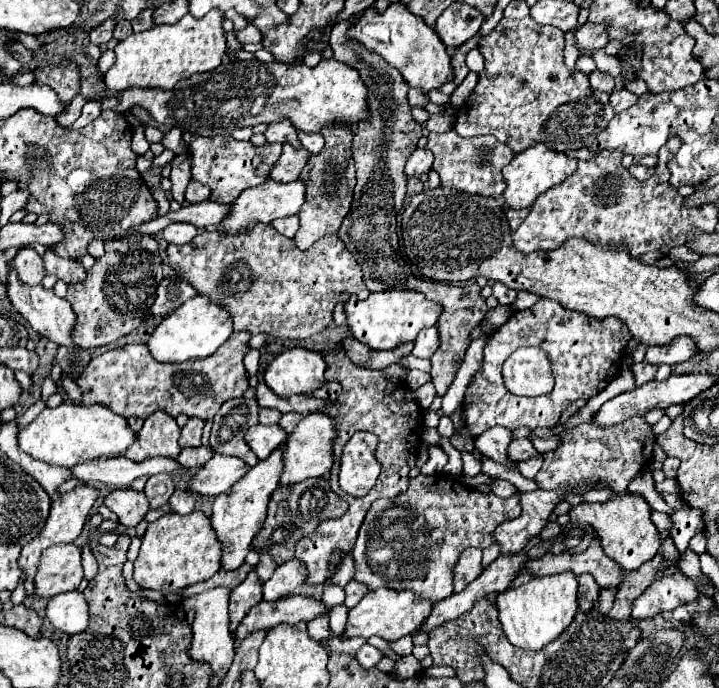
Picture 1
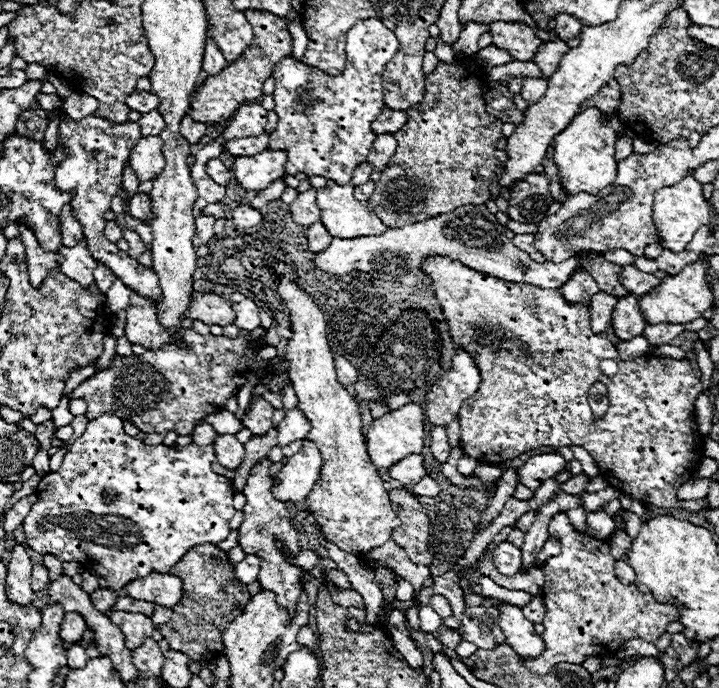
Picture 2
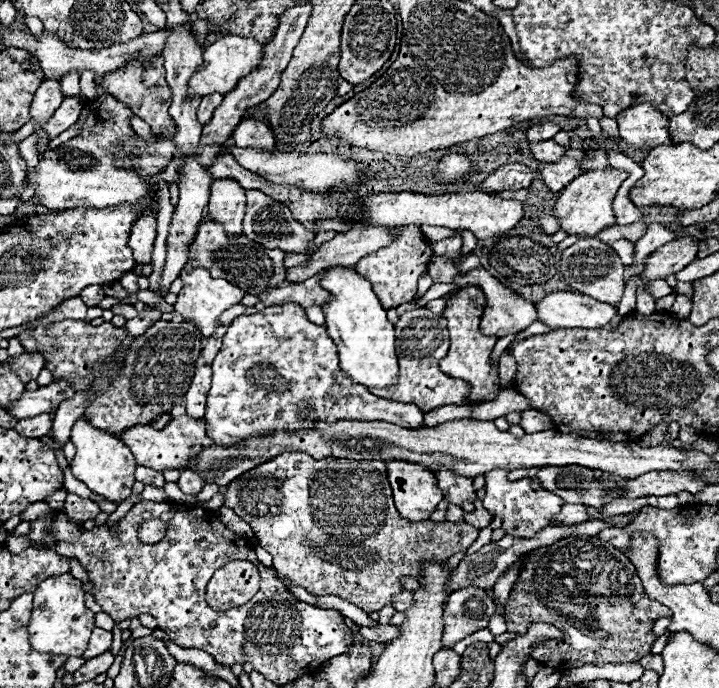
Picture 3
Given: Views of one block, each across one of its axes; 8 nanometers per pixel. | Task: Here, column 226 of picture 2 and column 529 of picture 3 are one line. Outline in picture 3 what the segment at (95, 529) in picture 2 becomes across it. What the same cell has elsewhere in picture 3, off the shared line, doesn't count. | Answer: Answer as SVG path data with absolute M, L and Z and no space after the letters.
M496 468L494 472L486 474L486 496L484 496L484 508L488 508L492 514L500 516L504 520L502 528L506 534L512 536L534 536L540 528L546 528L552 524L552 516L560 512L562 500L554 496L552 492L544 490L536 478L522 478L516 482L506 480L508 472L502 468Z

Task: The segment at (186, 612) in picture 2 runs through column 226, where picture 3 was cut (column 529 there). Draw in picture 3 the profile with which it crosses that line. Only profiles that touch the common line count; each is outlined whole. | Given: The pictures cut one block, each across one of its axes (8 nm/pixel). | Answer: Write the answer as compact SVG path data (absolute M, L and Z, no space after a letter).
M584 534L562 538L552 546L532 550L524 562L524 568L510 592L504 610L508 632L524 634L532 622L550 622L564 632L562 638L548 640L546 644L534 648L534 660L538 660L540 666L550 666L556 670L568 670L584 664L604 666L640 662L640 658L650 654L652 644L656 640L656 636L650 632L650 624L654 624L658 616L668 616L666 606L646 596L636 568L618 548L598 540L596 536Z

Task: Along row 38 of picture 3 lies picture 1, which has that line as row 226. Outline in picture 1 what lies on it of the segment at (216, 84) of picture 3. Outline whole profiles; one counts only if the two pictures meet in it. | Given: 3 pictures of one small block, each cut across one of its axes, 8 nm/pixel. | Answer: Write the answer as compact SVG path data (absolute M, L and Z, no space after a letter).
M266 180L260 186L248 188L246 192L242 192L238 196L238 200L234 200L234 204L230 204L230 216L226 216L226 220L222 220L222 224L218 226L218 232L226 234L226 236L250 232L258 222L270 224L276 218L294 216L294 214L298 214L300 206L304 204L304 192L306 192L306 182L302 182L302 180L288 182L288 184L276 184L272 180Z

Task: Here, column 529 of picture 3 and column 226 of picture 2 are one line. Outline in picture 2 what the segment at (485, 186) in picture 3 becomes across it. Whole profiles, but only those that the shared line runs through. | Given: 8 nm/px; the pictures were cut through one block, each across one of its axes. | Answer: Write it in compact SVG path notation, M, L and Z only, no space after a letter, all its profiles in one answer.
M218 158L216 160L210 160L210 164L206 166L206 172L220 186L228 186L230 180L232 180L232 172Z

